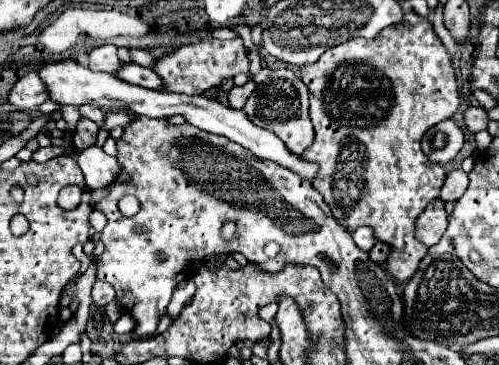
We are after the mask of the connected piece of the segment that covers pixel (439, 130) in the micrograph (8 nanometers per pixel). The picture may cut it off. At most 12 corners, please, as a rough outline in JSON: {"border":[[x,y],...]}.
{"border":[[453,119],[431,127],[421,141],[429,161],[455,159],[465,143]]}

